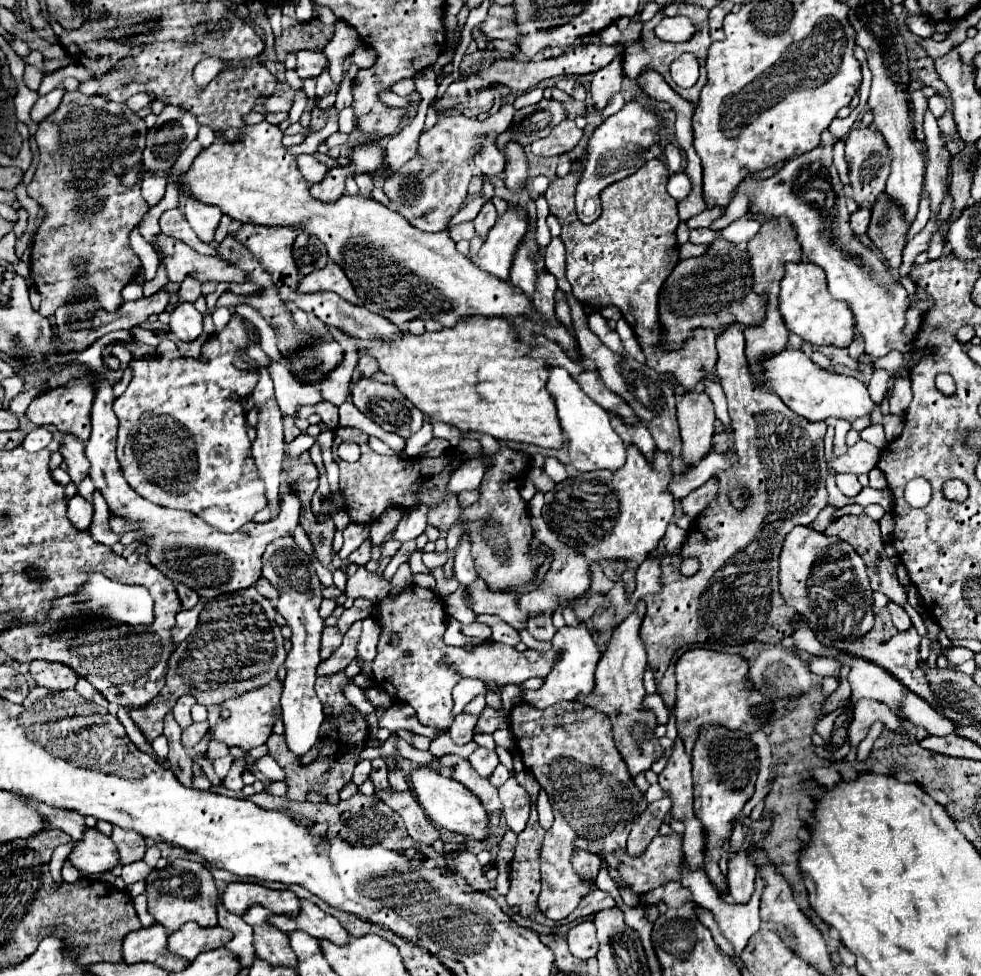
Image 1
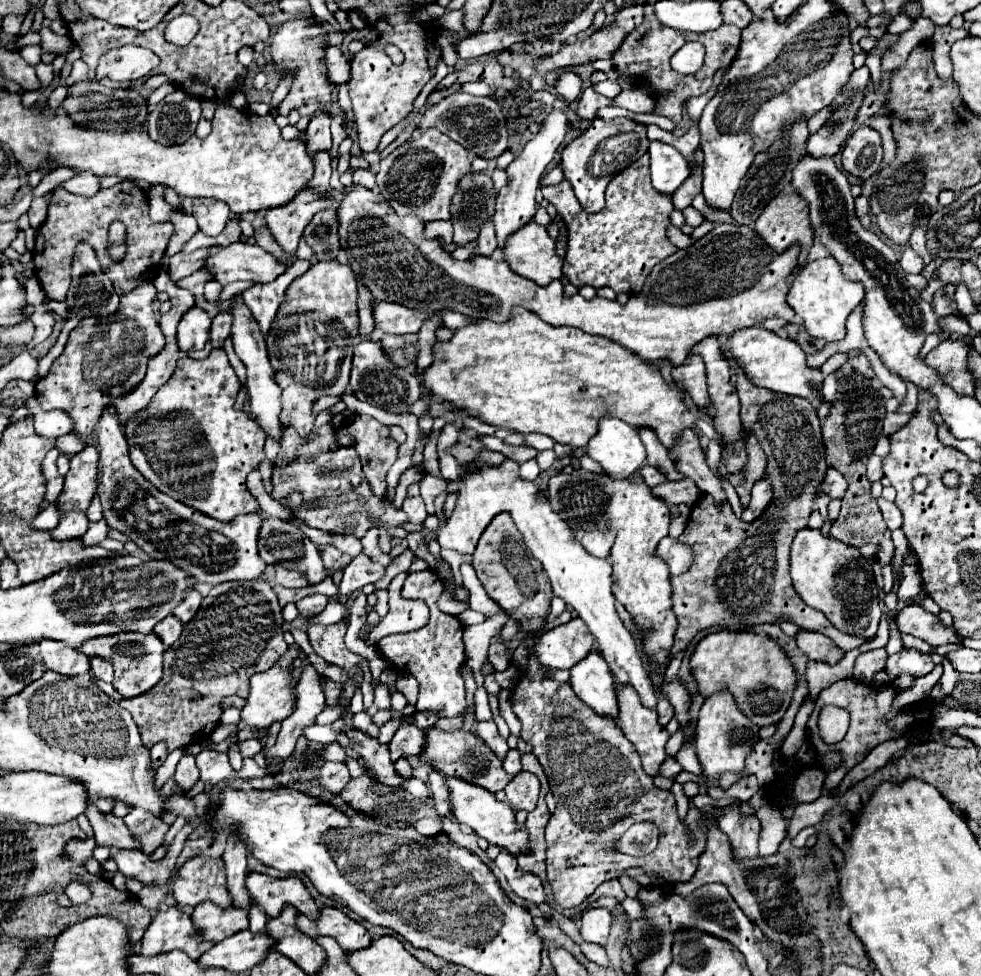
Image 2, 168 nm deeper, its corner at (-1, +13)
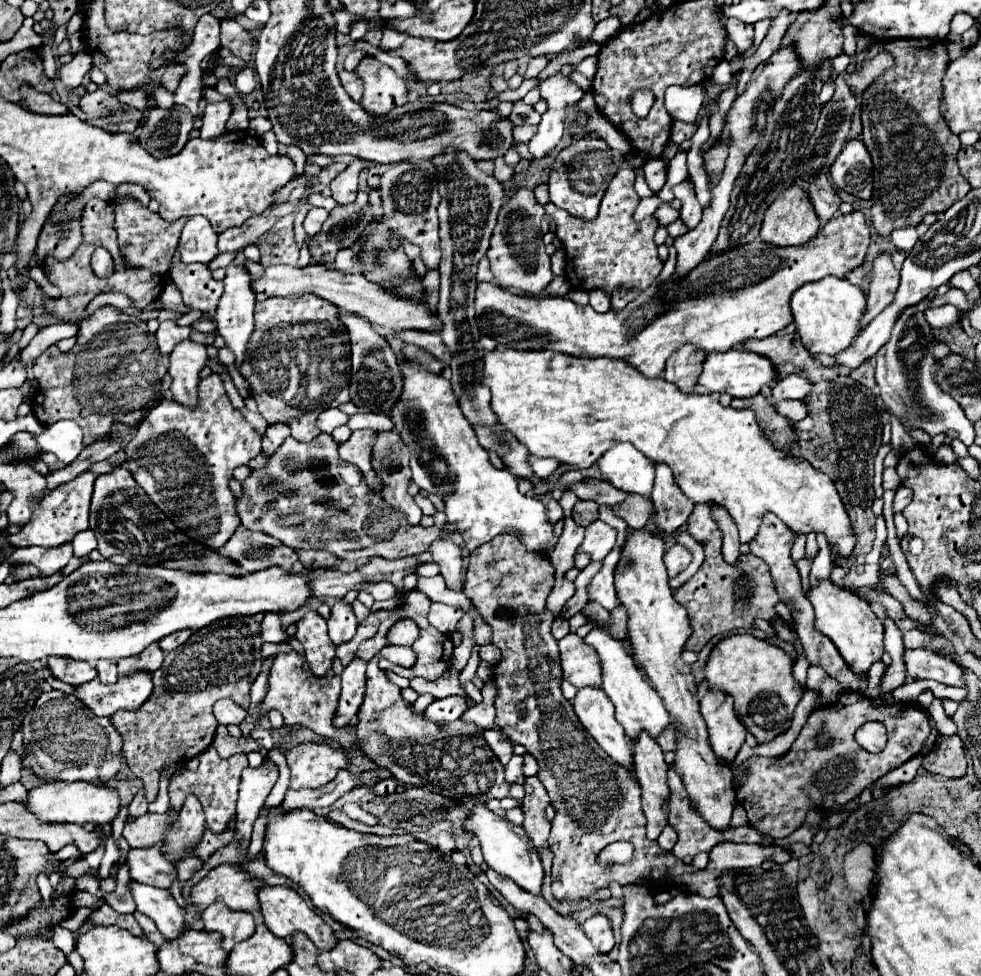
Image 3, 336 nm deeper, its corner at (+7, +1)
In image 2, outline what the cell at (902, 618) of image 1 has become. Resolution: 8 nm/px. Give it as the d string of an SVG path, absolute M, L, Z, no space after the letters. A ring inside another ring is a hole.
M910 604L902 608L896 616L896 624L904 634L926 640L930 646L942 646L950 642L960 642L960 634L954 628L944 628L938 616L926 612L922 606Z

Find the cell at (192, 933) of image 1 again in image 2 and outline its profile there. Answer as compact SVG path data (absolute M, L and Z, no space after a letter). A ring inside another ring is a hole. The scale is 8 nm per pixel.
M202 902L192 912L192 922L202 940L220 942L248 928L248 916L240 908L218 908L212 902Z

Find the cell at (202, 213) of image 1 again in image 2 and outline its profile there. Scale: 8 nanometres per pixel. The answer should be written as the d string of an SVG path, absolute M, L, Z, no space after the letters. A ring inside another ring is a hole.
M194 198L192 216L198 220L200 230L206 236L218 236L224 230L226 220L230 220L230 208L226 208L220 200Z

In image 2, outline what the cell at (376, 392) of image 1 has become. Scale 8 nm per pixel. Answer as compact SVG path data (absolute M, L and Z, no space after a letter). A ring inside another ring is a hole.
M362 340L354 348L352 358L352 376L350 386L354 388L354 396L362 402L382 406L388 412L408 412L408 408L422 398L420 382L412 376L412 372L404 372L398 366L394 366L382 352L380 344L374 340Z

